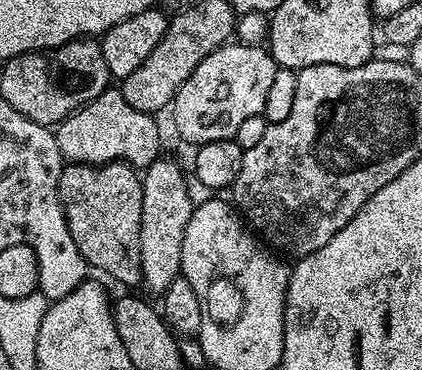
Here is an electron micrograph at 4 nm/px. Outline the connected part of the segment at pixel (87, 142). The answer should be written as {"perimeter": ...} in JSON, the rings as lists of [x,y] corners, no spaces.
{"perimeter":[[[117,88],[103,91],[95,96],[95,100],[66,116],[62,122],[57,123],[55,133],[62,159],[69,164],[100,164],[120,160],[134,168],[148,168],[162,153],[163,131],[157,127],[157,118],[131,108],[131,104],[123,100],[120,89]]]}

